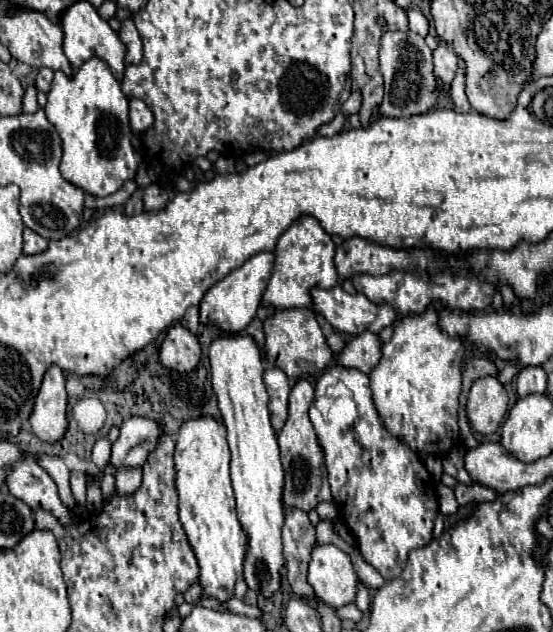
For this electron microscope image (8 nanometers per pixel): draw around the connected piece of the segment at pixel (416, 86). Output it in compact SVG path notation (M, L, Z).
M407 30L407 32L385 32L381 38L379 50L379 70L383 76L383 102L377 108L377 116L387 118L409 118L417 114L427 114L437 106L437 78L433 74L433 58L425 40Z

